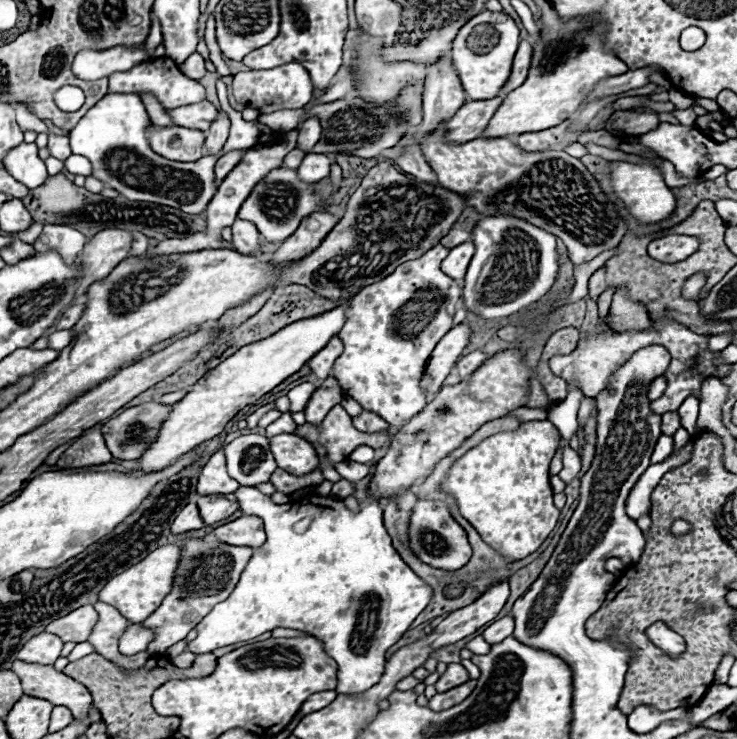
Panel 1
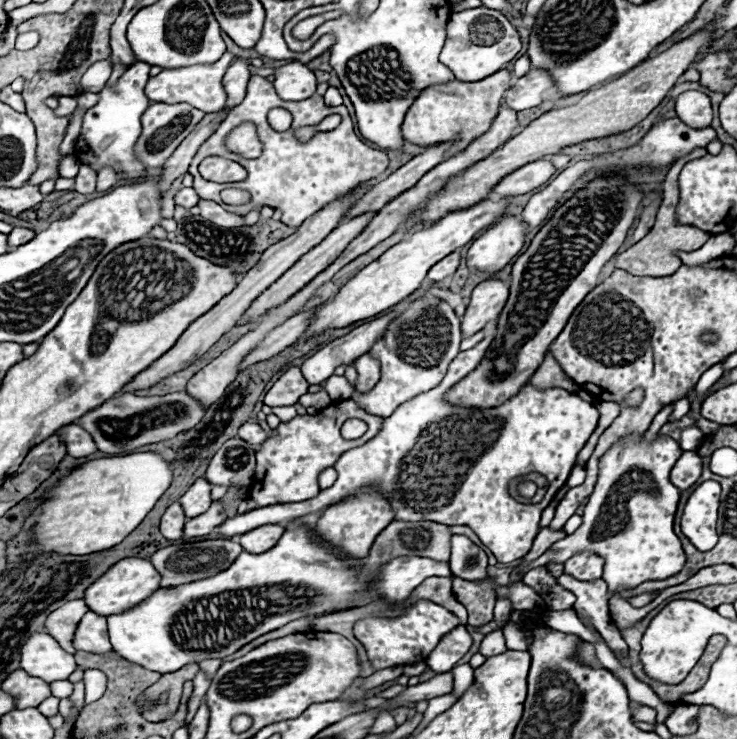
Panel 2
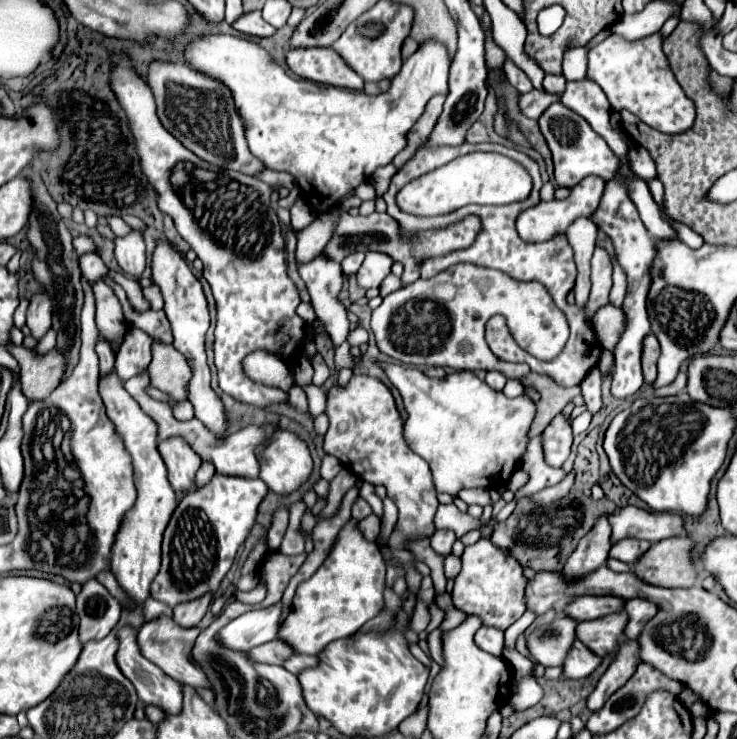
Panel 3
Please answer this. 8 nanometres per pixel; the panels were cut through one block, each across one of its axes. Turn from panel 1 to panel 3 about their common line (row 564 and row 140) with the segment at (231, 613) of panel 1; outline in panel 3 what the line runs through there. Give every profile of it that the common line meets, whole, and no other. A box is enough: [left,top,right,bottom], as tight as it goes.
[182,34,450,212]

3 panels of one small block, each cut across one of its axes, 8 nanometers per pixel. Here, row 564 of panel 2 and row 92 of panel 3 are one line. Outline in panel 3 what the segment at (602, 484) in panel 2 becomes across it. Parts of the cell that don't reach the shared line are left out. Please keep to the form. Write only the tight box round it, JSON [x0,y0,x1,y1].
[518,34,694,134]

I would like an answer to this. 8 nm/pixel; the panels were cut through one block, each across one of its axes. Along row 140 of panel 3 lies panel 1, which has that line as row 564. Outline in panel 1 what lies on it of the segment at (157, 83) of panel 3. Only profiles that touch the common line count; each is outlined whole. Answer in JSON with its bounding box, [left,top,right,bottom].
[142,538,252,654]

